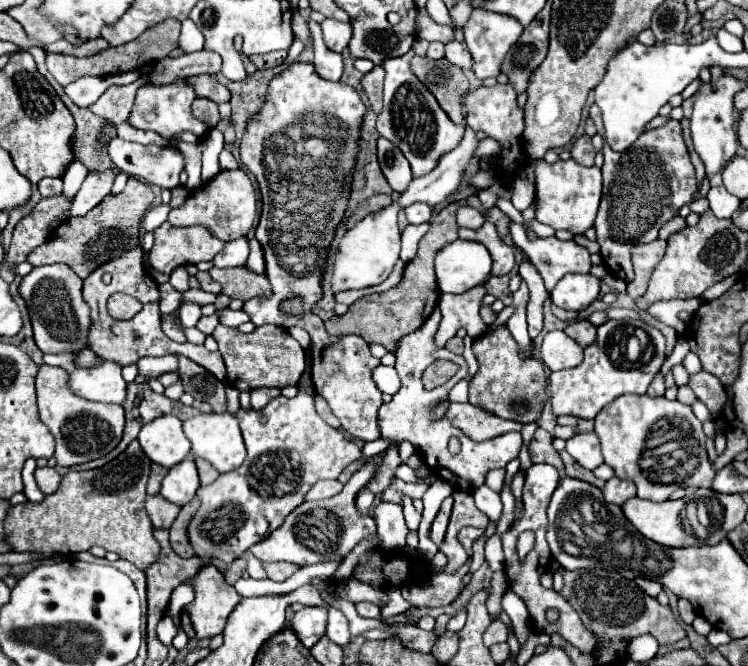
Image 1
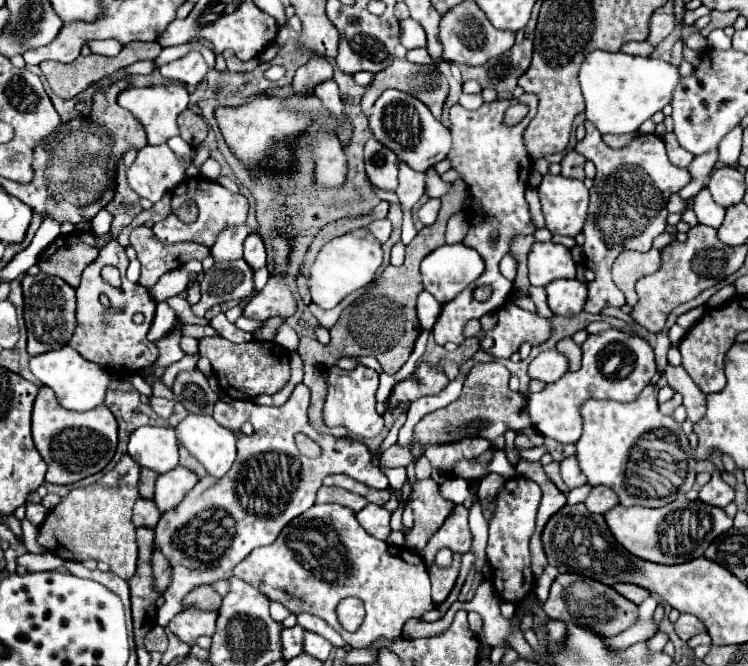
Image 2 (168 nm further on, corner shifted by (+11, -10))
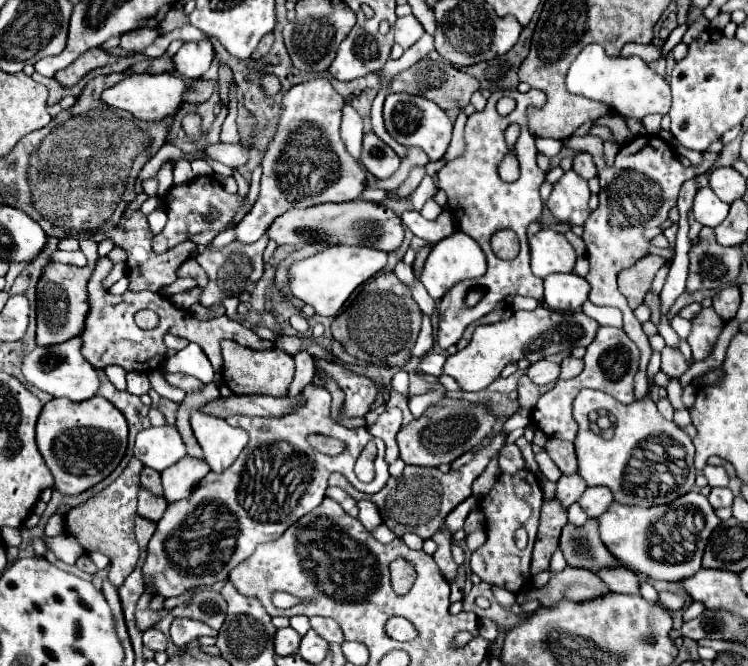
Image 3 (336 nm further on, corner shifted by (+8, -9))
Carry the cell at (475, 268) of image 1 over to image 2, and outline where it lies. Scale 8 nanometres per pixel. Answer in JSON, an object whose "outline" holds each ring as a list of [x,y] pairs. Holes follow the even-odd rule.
{"outline":[[[444,244],[422,260],[420,272],[422,272],[424,290],[430,292],[440,304],[444,304],[444,302],[456,298],[456,294],[460,294],[460,290],[464,290],[464,286],[474,282],[484,272],[484,260],[480,258],[480,254],[476,250],[468,248],[466,244]]]}

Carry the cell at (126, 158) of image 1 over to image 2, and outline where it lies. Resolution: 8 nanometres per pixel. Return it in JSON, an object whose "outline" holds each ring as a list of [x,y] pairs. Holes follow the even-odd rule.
{"outline":[[[168,144],[146,146],[138,152],[136,162],[128,168],[130,188],[150,202],[158,202],[166,192],[184,180],[186,162],[178,158]]]}

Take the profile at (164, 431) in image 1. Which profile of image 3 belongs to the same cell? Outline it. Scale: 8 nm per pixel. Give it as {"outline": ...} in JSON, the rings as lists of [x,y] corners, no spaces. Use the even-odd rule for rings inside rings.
{"outline":[[[169,425],[139,431],[133,453],[145,467],[155,471],[165,471],[169,465],[175,465],[187,455],[179,431]]]}

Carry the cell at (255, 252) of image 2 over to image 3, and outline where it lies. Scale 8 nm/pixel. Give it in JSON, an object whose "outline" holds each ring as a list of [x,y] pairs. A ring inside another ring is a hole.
{"outline":[[[355,199],[349,203],[323,203],[313,205],[307,209],[291,209],[279,215],[271,227],[267,229],[265,237],[275,241],[277,245],[285,243],[315,243],[315,241],[329,241],[331,245],[365,245],[375,247],[381,251],[395,251],[403,241],[403,227],[399,215],[387,209],[381,203]]]}

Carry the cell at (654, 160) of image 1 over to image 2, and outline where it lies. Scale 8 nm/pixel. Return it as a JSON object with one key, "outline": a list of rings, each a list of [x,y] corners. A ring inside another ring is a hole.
{"outline":[[[586,122],[586,138],[576,144],[576,152],[594,162],[598,170],[590,190],[590,208],[582,230],[586,242],[582,248],[586,266],[596,274],[596,278],[588,282],[588,300],[584,310],[600,314],[608,306],[622,308],[626,304],[624,294],[610,278],[612,262],[622,250],[648,252],[652,248],[652,240],[666,230],[668,198],[690,182],[690,174],[668,160],[664,140],[656,134],[638,134],[628,146],[614,150],[602,142],[596,126]]]}

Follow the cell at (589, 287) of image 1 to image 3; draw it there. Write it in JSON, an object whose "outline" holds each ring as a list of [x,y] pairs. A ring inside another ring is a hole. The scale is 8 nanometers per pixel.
{"outline":[[[557,273],[545,279],[545,305],[553,311],[577,311],[587,301],[587,279],[575,273]]]}

